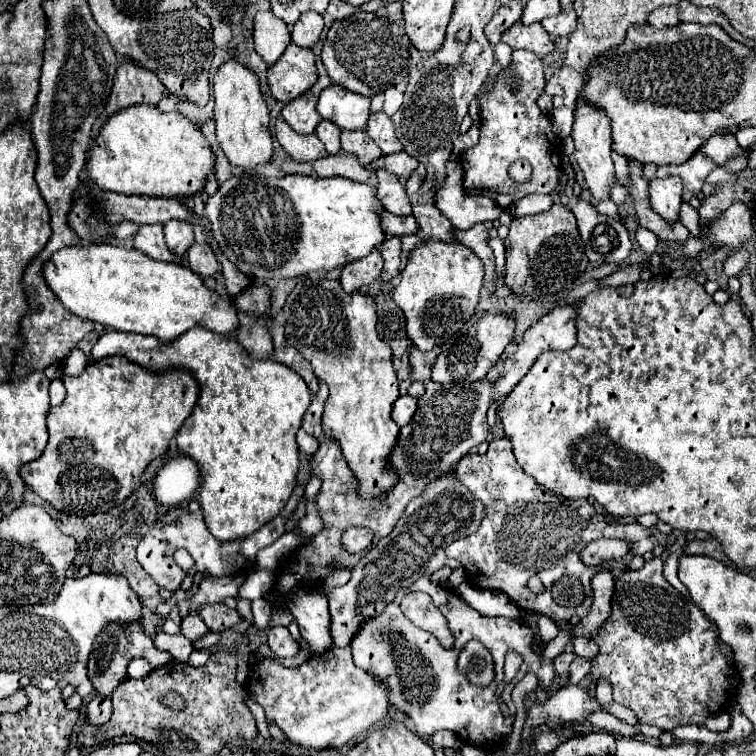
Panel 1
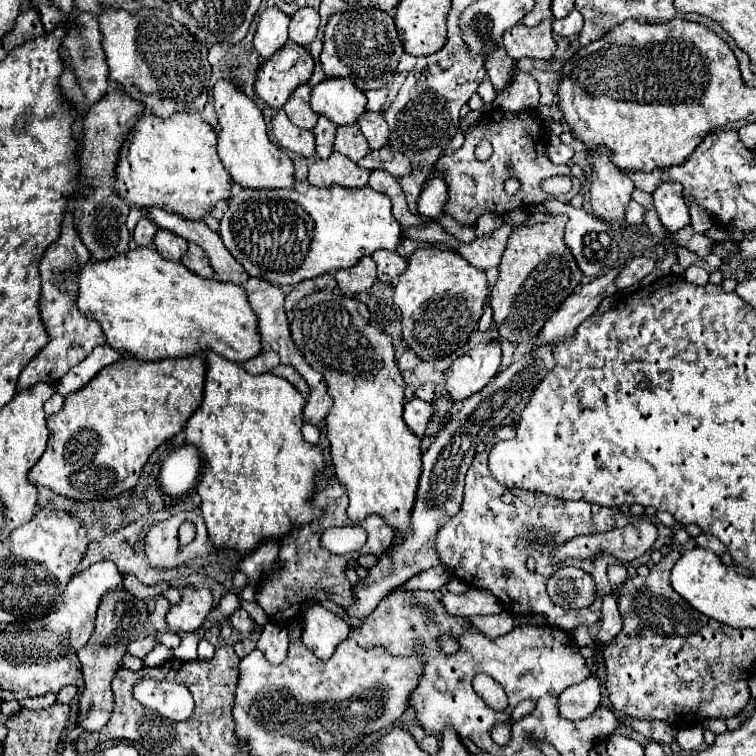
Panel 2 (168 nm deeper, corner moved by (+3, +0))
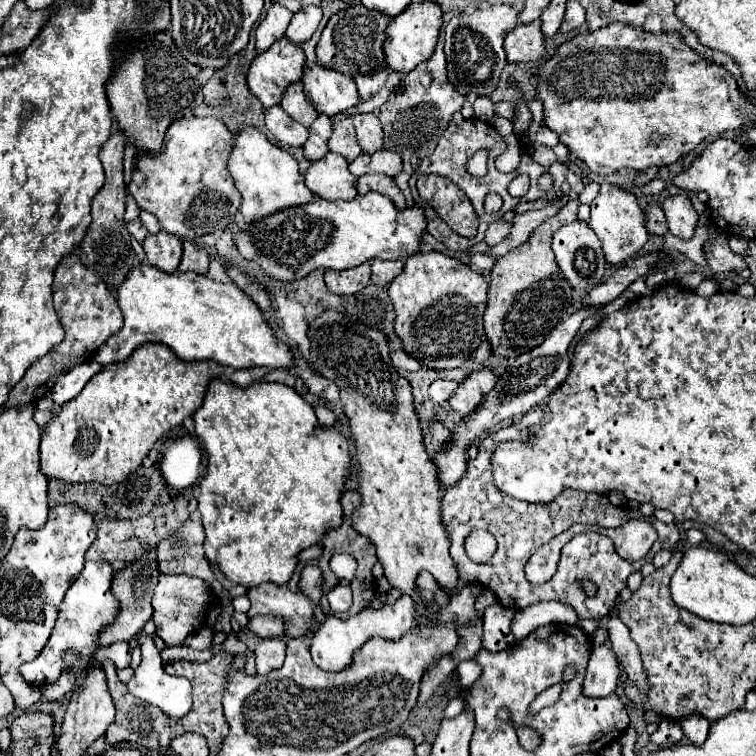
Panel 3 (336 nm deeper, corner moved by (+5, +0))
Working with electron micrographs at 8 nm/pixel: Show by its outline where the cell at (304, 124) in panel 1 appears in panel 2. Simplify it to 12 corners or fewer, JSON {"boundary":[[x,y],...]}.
{"boundary":[[298,85],[284,105],[296,127],[314,129],[310,87]]}

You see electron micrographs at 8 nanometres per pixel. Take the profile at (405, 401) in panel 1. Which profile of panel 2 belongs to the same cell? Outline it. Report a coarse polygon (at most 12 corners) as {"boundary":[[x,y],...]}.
{"boundary":[[418,397],[404,405],[404,421],[420,439],[434,415]]}

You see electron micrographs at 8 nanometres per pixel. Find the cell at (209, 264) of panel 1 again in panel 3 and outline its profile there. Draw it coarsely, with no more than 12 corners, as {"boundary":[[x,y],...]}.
{"boundary":[[184,241],[178,271],[206,275],[210,257],[198,243]]}

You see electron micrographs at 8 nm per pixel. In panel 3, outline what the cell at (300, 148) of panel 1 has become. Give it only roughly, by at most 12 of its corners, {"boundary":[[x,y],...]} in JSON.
{"boundary":[[280,105],[266,111],[268,131],[288,147],[302,147],[308,129]]}

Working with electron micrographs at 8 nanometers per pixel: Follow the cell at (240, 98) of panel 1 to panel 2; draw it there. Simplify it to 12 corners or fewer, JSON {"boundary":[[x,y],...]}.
{"boundary":[[214,87],[218,155],[232,181],[294,189],[294,165],[260,109]]}

